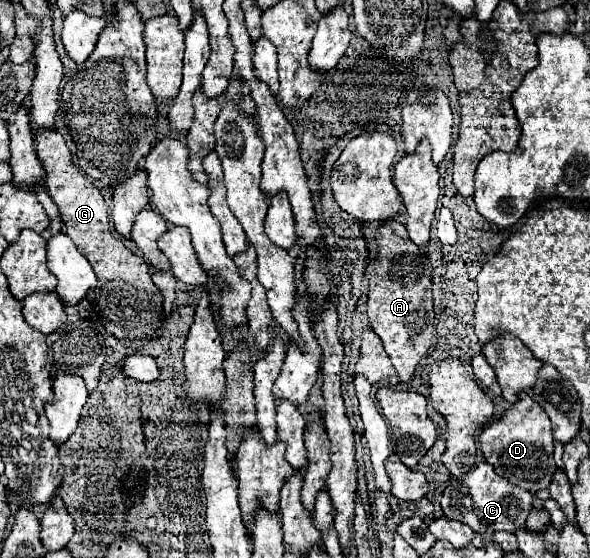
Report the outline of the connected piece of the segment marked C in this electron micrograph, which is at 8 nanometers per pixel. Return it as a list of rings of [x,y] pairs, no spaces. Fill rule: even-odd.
[[[483,461],[473,471],[447,481],[441,495],[441,509],[445,517],[469,525],[479,535],[497,531],[517,533],[519,529],[525,529],[525,521],[533,509],[533,495],[499,477],[495,469]]]

